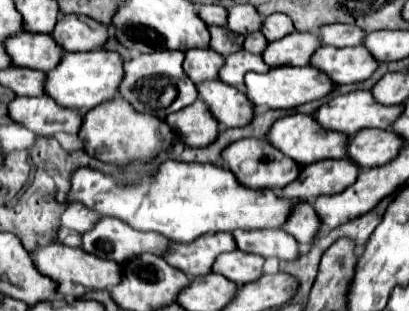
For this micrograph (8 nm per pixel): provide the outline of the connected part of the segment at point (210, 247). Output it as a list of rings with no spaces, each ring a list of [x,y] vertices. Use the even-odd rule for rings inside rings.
[[[218,232],[218,234],[200,236],[198,240],[190,242],[190,244],[172,242],[166,260],[168,260],[168,264],[180,268],[190,278],[196,278],[196,276],[210,274],[214,260],[220,254],[232,252],[232,250],[238,250],[234,236]]]

